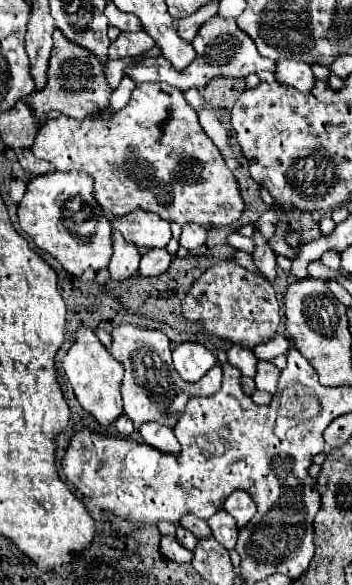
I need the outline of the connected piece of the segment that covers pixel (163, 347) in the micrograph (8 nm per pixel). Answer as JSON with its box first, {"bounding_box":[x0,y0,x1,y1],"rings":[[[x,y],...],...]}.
{"bounding_box":[112,324,222,430],"rings":[[[120,324],[112,330],[112,356],[124,366],[122,380],[122,398],[124,398],[124,414],[132,420],[134,428],[140,430],[146,422],[156,422],[168,428],[174,428],[186,402],[194,396],[212,396],[222,386],[222,368],[216,364],[202,376],[202,380],[190,384],[184,382],[178,372],[174,372],[172,364],[172,348],[170,340],[160,330],[146,330],[134,324]]]}

